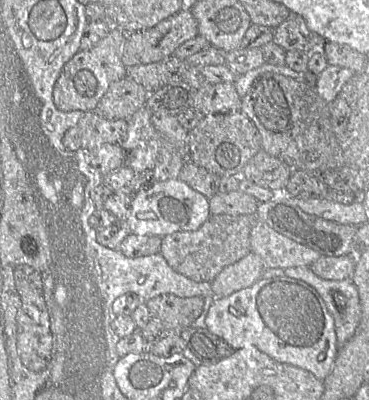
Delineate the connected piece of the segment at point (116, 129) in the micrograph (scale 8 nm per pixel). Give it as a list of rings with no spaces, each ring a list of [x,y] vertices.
[[[95,110],[85,112],[78,123],[64,134],[63,145],[69,151],[91,152],[105,143],[121,144],[127,129],[127,120],[108,120]]]

